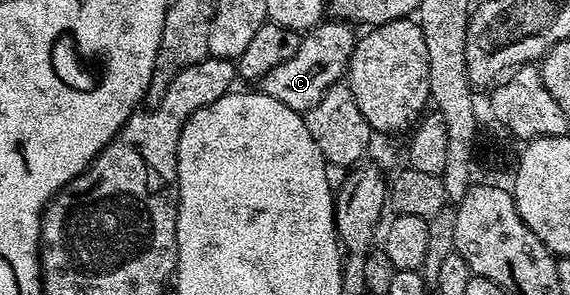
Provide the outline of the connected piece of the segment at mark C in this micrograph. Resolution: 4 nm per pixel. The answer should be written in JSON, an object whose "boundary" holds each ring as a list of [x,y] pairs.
{"boundary":[[[333,18],[320,22],[299,39],[296,54],[292,54],[288,62],[280,62],[280,66],[262,76],[261,92],[276,98],[276,102],[284,102],[284,106],[292,110],[303,114],[309,112],[331,86],[345,77],[355,43],[356,32],[351,25]]]}

